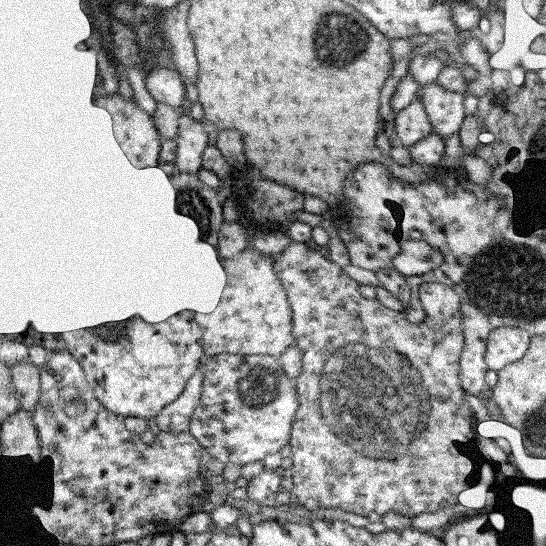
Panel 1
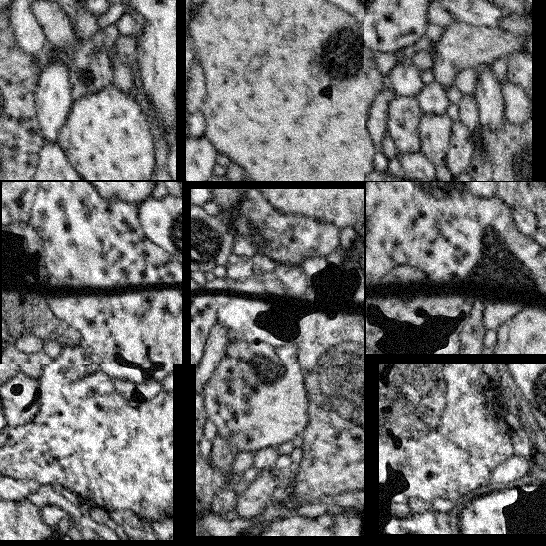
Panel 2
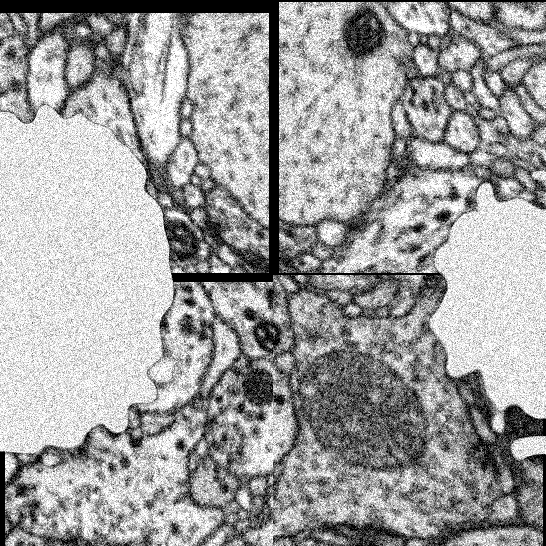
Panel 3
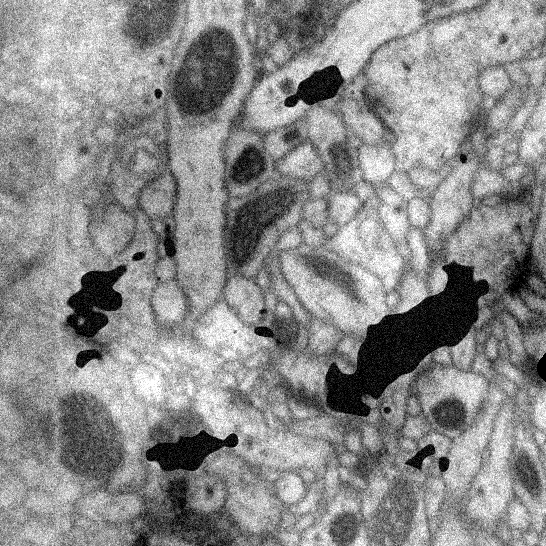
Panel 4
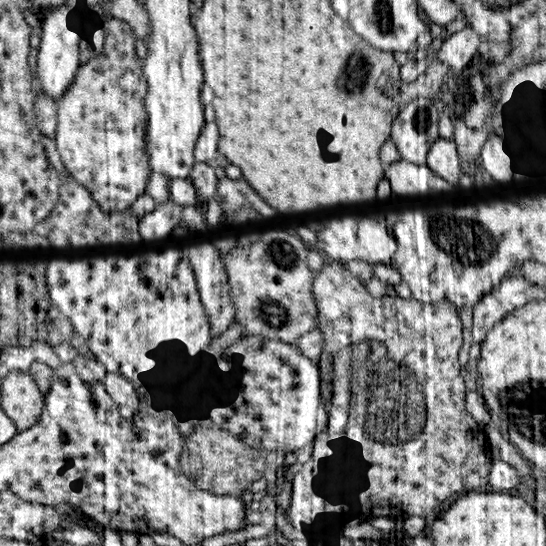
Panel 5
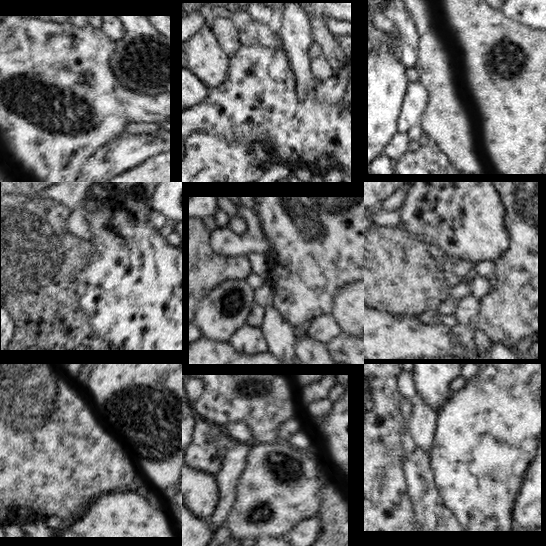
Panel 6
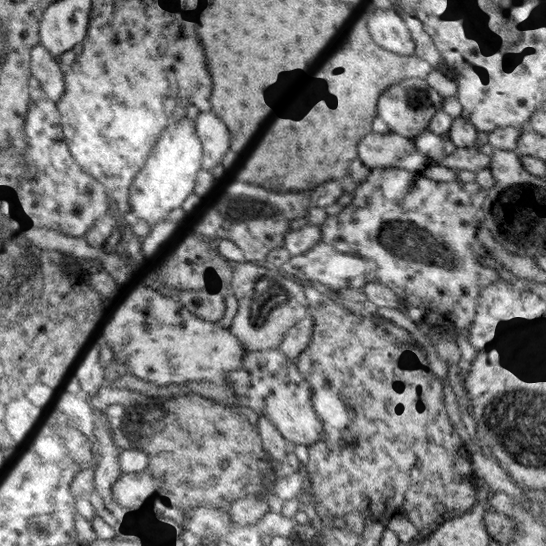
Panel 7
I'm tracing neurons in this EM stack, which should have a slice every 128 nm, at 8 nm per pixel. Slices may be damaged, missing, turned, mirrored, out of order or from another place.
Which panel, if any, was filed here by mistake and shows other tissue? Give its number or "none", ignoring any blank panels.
4

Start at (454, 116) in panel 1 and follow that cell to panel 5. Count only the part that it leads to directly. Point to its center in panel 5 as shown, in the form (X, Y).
(444, 157)

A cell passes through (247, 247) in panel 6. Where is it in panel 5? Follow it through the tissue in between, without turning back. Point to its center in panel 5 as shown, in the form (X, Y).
(460, 50)

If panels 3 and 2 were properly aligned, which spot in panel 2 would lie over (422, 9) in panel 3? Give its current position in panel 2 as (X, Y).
(395, 24)

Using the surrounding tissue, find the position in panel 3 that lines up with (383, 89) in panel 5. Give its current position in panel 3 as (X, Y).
(393, 59)

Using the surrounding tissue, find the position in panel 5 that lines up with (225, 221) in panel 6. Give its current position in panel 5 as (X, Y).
(407, 46)

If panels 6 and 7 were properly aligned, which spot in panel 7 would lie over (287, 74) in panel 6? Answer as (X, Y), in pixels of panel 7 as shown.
(91, 435)

